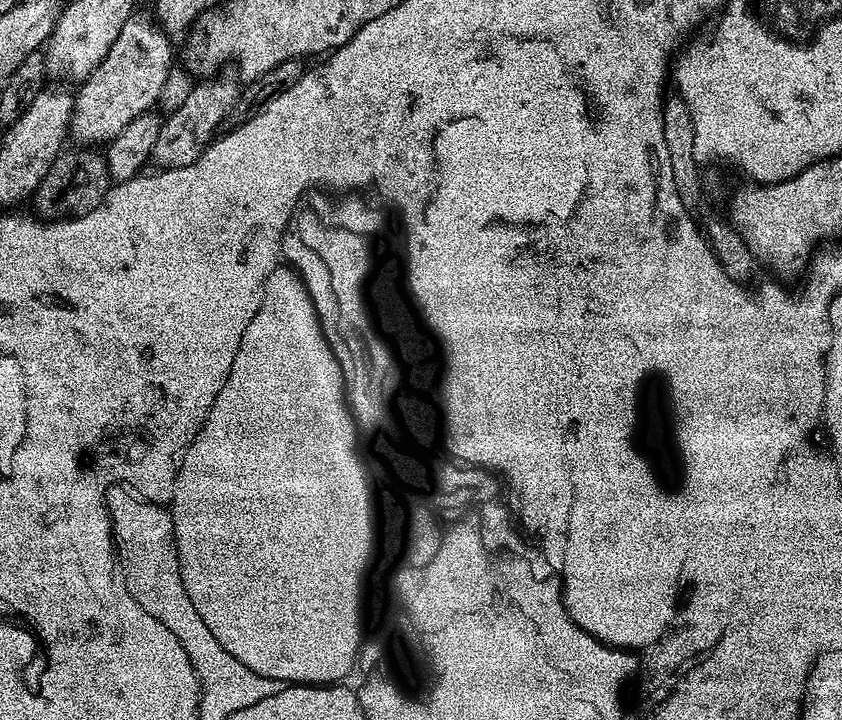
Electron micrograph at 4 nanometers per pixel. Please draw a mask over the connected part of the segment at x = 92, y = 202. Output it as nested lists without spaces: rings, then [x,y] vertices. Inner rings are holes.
[[[88,146],[76,150],[80,152],[68,151],[61,151],[56,157],[50,170],[46,170],[46,178],[42,178],[42,182],[36,187],[30,200],[30,204],[36,207],[33,208],[35,215],[48,222],[94,210],[104,201],[104,196],[110,190],[108,162],[101,153],[100,156],[96,153],[99,151]]]

